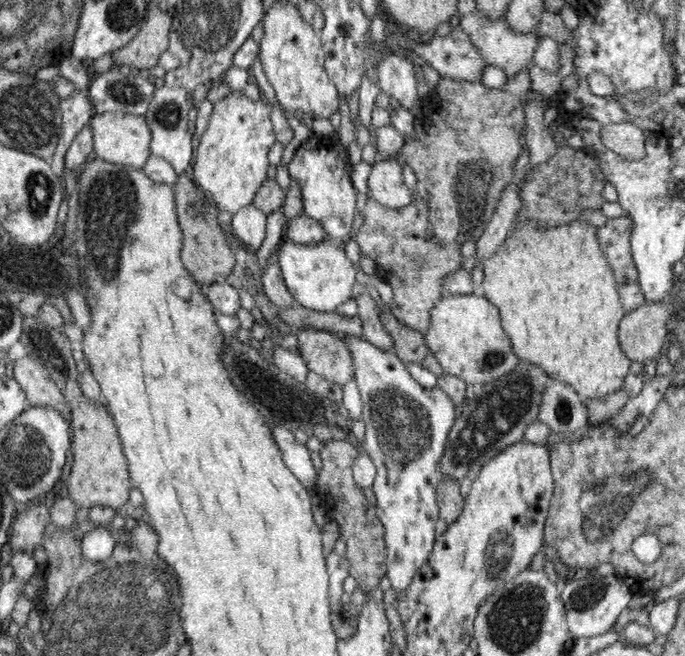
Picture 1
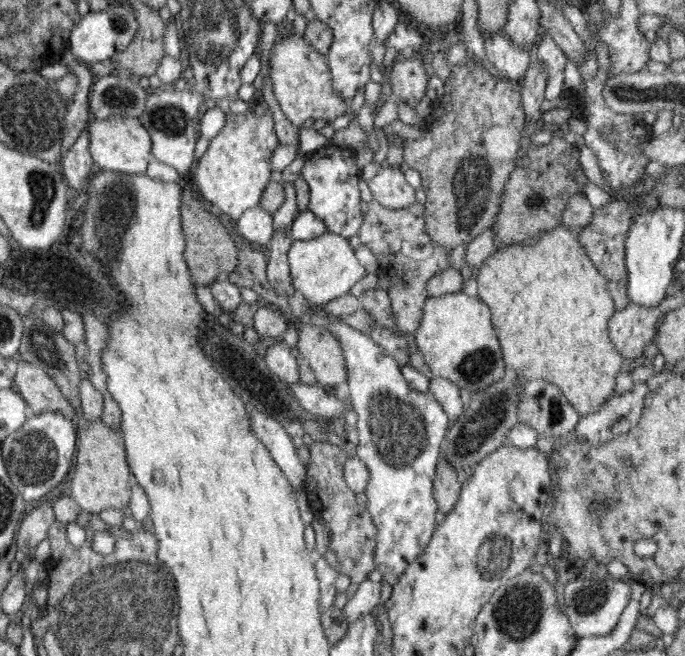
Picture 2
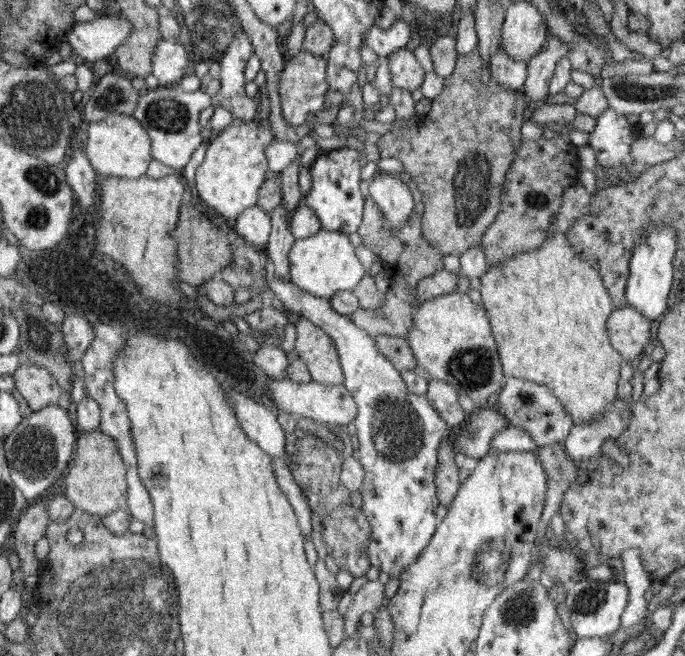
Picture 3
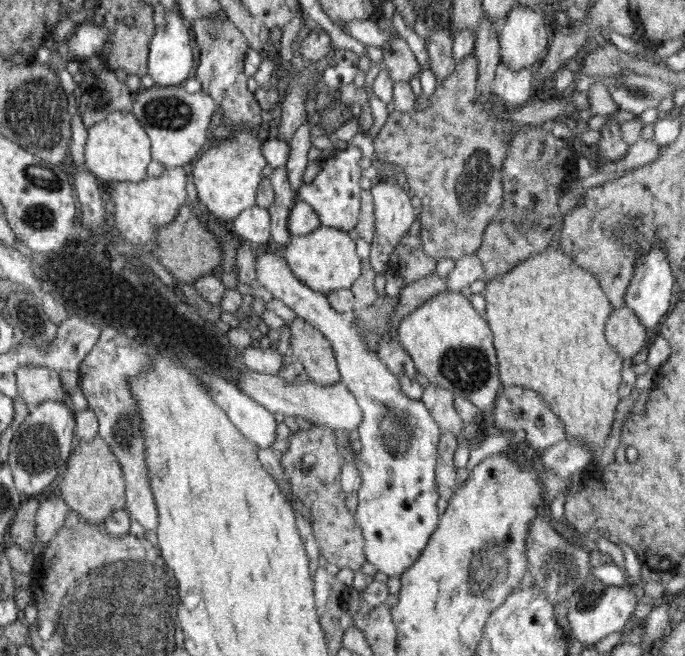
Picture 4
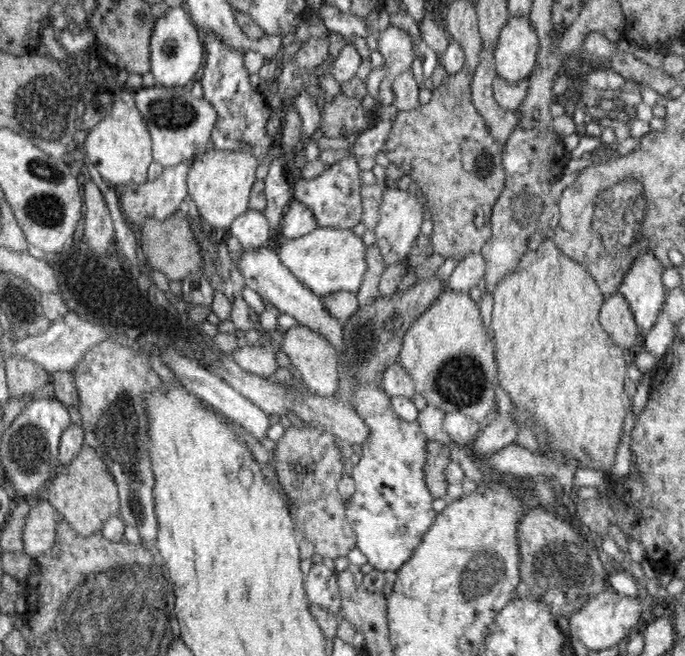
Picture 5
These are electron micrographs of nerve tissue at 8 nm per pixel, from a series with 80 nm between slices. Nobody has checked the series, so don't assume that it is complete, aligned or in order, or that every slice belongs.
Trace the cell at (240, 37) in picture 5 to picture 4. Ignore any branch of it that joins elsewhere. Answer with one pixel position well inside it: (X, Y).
(196, 0)

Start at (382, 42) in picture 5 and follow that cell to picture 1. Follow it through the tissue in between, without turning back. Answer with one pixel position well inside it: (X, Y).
(397, 78)

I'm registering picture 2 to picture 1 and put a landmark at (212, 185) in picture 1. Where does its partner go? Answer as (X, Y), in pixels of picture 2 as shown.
(217, 190)

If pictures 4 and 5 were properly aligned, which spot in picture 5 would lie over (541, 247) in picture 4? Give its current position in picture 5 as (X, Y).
(540, 236)

